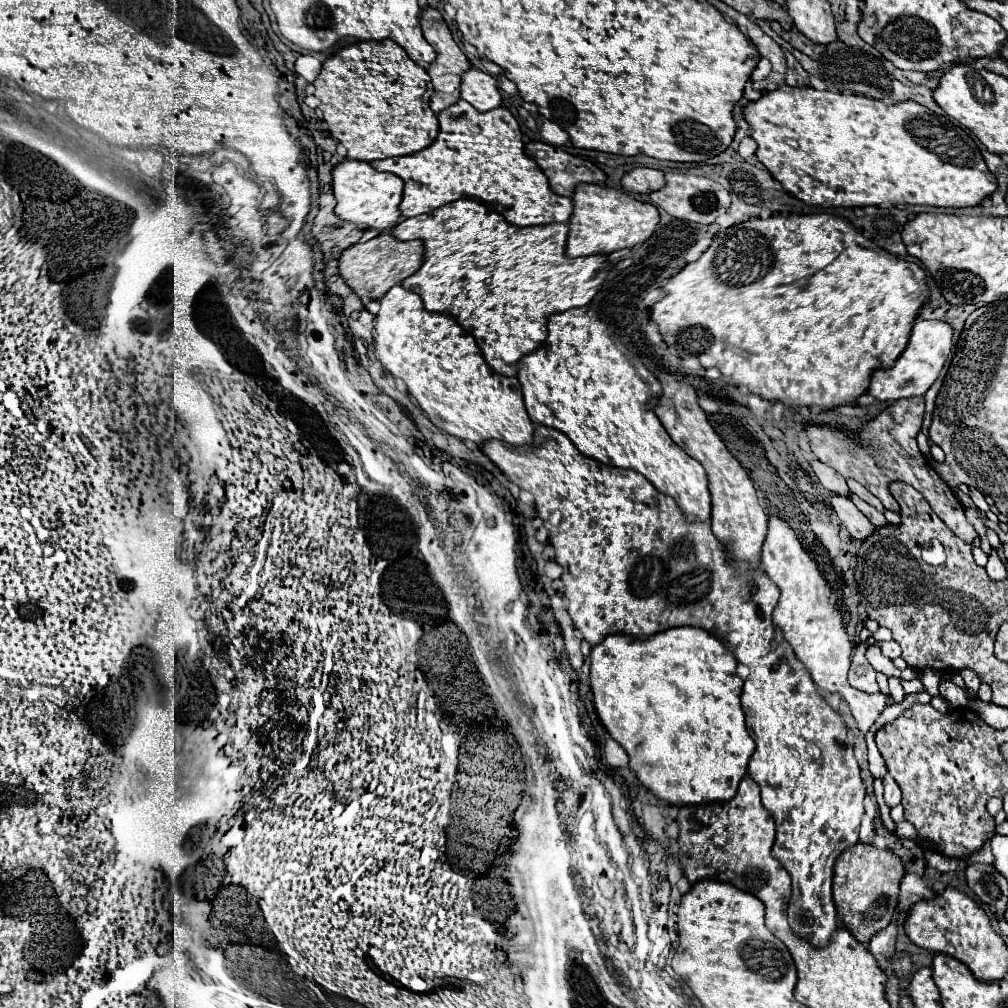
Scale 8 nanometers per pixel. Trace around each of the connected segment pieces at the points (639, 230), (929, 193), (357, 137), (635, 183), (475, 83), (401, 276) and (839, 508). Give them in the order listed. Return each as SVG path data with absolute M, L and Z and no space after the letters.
M579 184L573 194L573 216L569 220L569 236L565 254L567 256L591 256L591 254L611 254L615 250L633 248L643 244L659 224L659 210L651 202L641 202L627 196L621 190Z
M779 86L777 90L769 90L763 92L763 96L755 102L749 102L743 108L743 116L751 128L751 138L757 142L757 152L755 156L759 158L759 162L773 174L775 180L779 180L783 184L783 188L787 192L791 192L795 198L799 198L805 204L813 204L813 206L879 206L879 204L923 204L923 206L939 206L939 208L963 208L963 206L975 206L979 204L983 198L987 198L989 194L995 192L997 188L997 180L995 176L989 172L985 160L981 158L981 152L975 144L975 140L953 120L949 120L947 116L935 114L931 112L927 106L915 102L915 100L905 100L905 102L897 102L891 106L885 106L881 100L863 96L863 94L843 94L843 92L829 92L829 90L815 90L811 86Z
M391 40L363 41L355 46L343 48L336 56L323 62L323 68L313 86L315 96L321 100L319 110L323 112L323 120L329 124L329 132L347 148L349 158L373 162L389 156L415 154L433 144L433 140L439 134L437 116L429 108L429 98L433 94L429 74L425 72L425 68L409 60L405 50Z
M633 168L631 172L627 172L621 178L621 186L627 192L637 192L637 194L649 194L653 190L659 190L663 186L663 172L655 170L655 168Z
M471 68L467 70L467 74L461 76L461 98L479 112L501 106L501 92L497 80L477 68Z
M379 234L367 242L357 242L341 252L339 274L355 290L359 298L383 298L385 292L401 284L407 276L417 272L423 262L423 242L421 240L397 240L393 234Z
M831 492L829 502L831 502L831 508L835 510L835 514L839 516L839 520L843 522L843 526L849 530L851 538L865 540L875 530L875 526L857 510L857 506L851 502L849 496Z

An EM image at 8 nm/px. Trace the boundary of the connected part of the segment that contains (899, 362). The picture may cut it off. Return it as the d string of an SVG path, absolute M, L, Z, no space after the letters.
M917 318L907 342L907 348L901 352L901 356L895 360L891 368L875 368L869 382L869 394L883 402L895 402L899 398L911 398L911 396L923 396L929 386L939 376L949 352L951 352L951 336L953 328L947 322L941 320L921 320Z

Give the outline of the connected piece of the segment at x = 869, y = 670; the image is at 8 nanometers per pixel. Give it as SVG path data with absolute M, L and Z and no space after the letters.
M859 644L855 648L855 654L851 660L851 670L849 670L849 684L857 690L873 694L873 692L879 692L879 684L875 680L873 666L865 658L865 650L867 650L867 646L863 646L863 644Z

